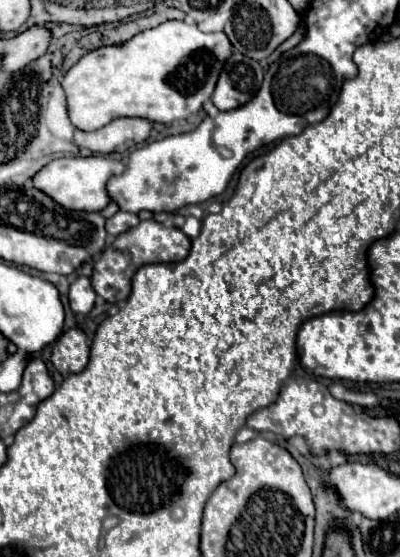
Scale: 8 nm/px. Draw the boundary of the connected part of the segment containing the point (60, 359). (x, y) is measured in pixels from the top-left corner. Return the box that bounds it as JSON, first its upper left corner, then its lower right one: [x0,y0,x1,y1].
[51,329,89,375]

